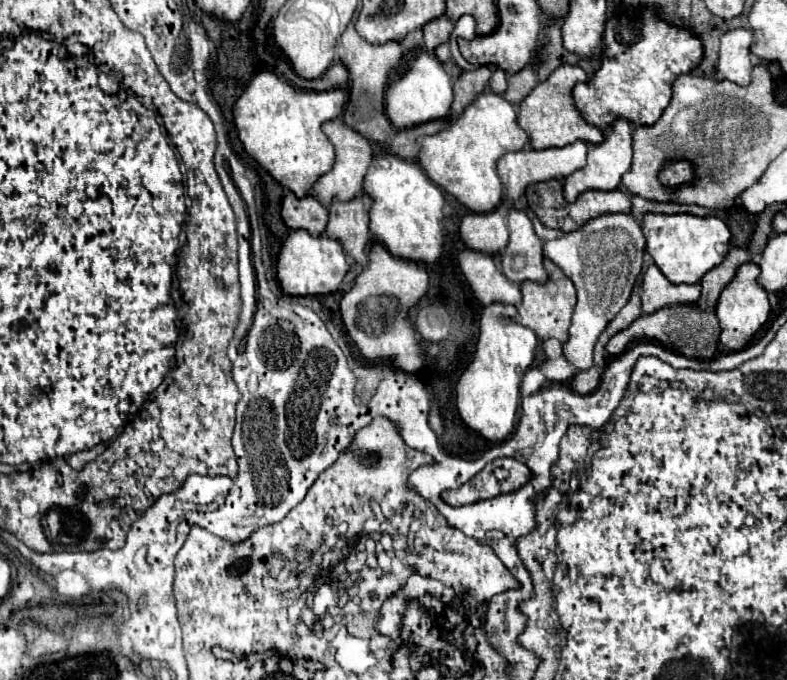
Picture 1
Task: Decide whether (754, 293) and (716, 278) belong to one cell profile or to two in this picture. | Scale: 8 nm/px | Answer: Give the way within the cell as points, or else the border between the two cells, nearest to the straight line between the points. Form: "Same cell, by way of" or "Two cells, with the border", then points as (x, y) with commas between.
Two cells, with the border (714, 311), (721, 291), (733, 280), (737, 269), (743, 263), (754, 260)

